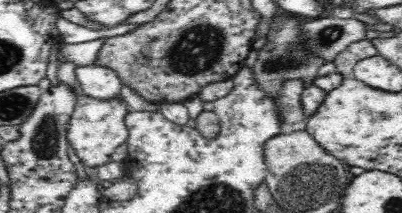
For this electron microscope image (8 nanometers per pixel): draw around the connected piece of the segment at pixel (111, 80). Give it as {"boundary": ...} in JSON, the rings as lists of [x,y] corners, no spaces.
{"boundary":[[[100,65],[76,67],[76,76],[83,86],[83,94],[94,98],[122,98],[120,86],[122,84],[116,71]]]}

